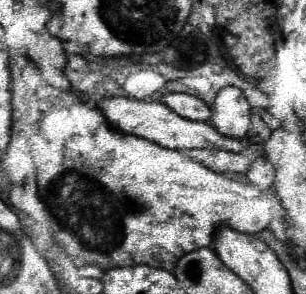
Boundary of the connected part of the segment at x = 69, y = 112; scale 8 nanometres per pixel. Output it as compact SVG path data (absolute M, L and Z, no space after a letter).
M51 86L39 88L37 100L31 100L17 122L25 124L27 138L33 144L31 152L37 164L45 208L57 224L71 232L87 250L95 252L95 256L103 256L103 262L93 262L101 270L147 264L173 272L177 260L185 252L211 246L217 228L229 226L245 234L259 234L269 228L273 218L285 216L273 188L261 190L247 180L213 172L179 150L169 150L151 140L123 134L105 120L99 108L87 106L87 102L81 102L71 90L57 90Z

